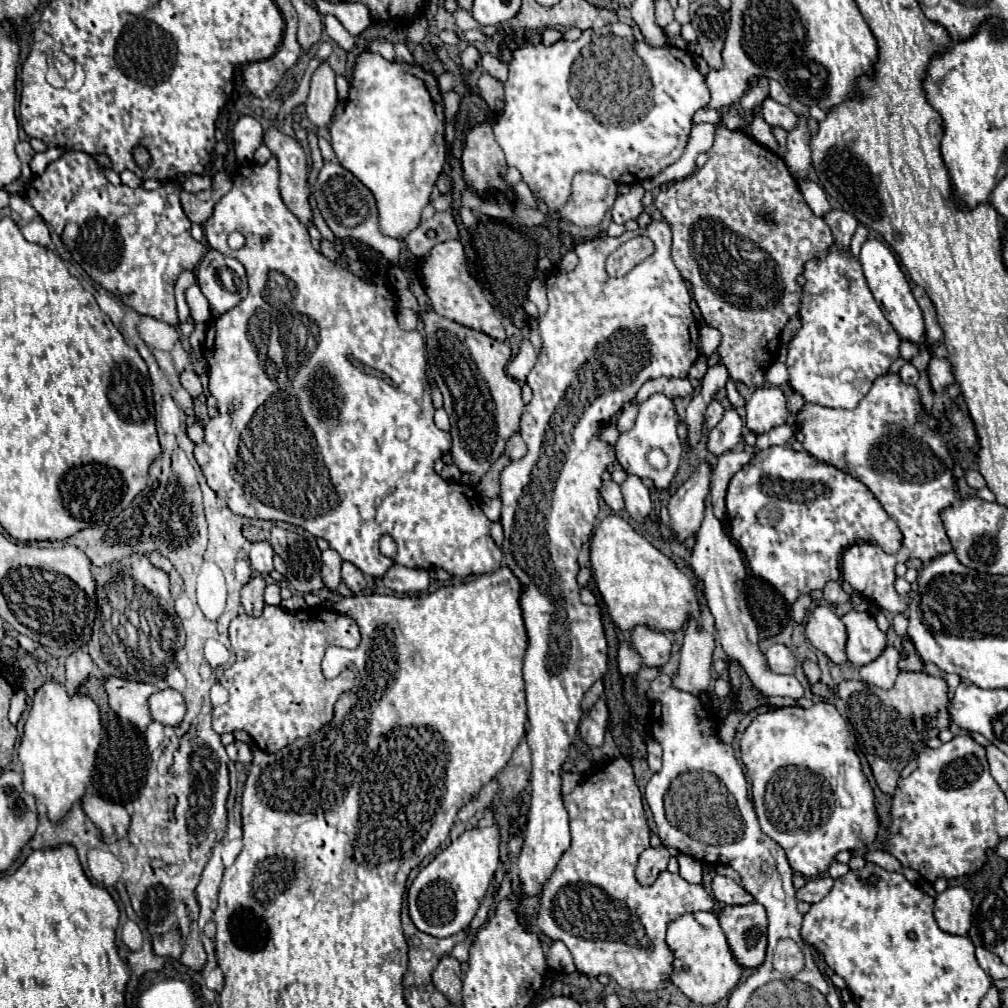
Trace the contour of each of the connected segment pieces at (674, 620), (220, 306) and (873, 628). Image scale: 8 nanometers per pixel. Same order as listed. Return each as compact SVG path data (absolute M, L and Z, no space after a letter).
M617 514L603 518L593 532L591 568L607 610L621 630L645 624L657 632L679 632L685 622L701 616L693 580Z
M209 250L199 262L197 284L217 314L231 310L247 294L247 276L241 262Z
M851 610L841 620L847 628L845 654L851 664L869 664L887 646L887 636L877 628L877 622L869 612Z

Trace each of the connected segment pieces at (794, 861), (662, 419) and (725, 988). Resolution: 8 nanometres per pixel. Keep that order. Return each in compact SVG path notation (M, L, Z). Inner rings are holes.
M819 702L805 710L799 706L775 708L757 714L739 740L741 762L751 776L753 804L761 830L775 840L787 854L791 868L807 878L827 872L841 850L857 850L875 840L879 830L873 790L861 770L859 756L841 714L829 702Z
M653 394L649 396L645 402L639 404L639 414L637 414L637 420L635 420L635 426L627 432L623 432L615 444L617 448L617 460L619 464L623 466L623 470L627 474L635 474L639 478L649 478L653 480L653 484L657 488L667 488L669 482L673 480L675 472L677 472L677 466L679 466L679 458L681 458L681 442L679 442L679 436L677 436L677 412L675 412L675 406L673 406L673 400L669 400L667 396L663 394ZM651 448L661 448L667 456L669 456L669 464L665 470L655 470L649 462L647 462L647 454Z
M693 912L673 920L667 928L667 946L673 952L671 982L695 1006L713 1006L725 998L743 974L743 968L735 964L727 948L727 940L713 912Z

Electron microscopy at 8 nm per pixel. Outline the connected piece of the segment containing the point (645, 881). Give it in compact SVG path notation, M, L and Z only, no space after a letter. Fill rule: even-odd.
M647 848L641 854L637 870L635 870L637 882L643 886L651 886L657 880L657 876L663 870L667 870L669 858L671 858L671 854L667 852L667 848Z

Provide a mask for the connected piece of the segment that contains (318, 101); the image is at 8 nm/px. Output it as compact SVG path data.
M321 64L313 72L309 96L305 100L307 118L315 128L329 128L335 120L335 106L337 106L335 74L327 64Z

